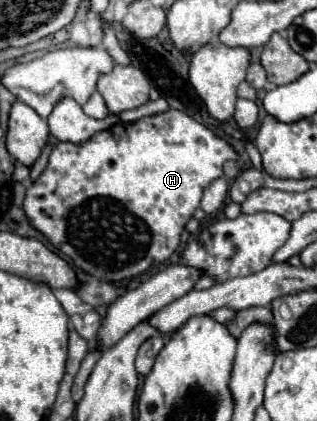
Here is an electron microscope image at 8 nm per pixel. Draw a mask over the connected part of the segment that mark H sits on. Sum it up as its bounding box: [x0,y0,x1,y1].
[23,109,237,283]

